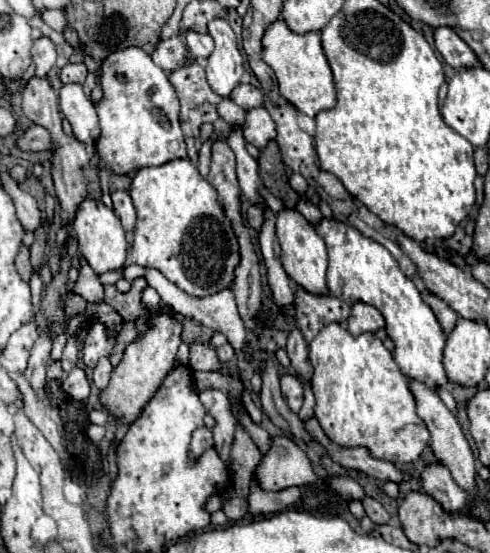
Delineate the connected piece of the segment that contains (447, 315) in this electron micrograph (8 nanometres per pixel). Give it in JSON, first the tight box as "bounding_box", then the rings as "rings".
{"bounding_box":[422,293,458,333],"rings":[[[422,293],[422,299],[430,305],[430,309],[434,311],[434,315],[438,317],[438,321],[442,323],[442,329],[446,331],[446,333],[450,333],[452,329],[454,329],[454,323],[458,321],[458,313],[456,311],[452,311],[442,299],[438,299],[434,293]]]}

